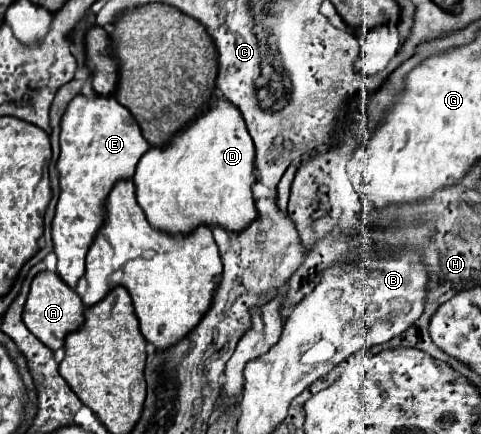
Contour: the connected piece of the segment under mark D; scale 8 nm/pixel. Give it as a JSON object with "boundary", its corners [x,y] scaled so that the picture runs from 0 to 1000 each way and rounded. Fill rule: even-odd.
{"boundary":[[[459,224],[439,233],[439,247],[422,256],[401,283],[389,288],[376,306],[368,306],[343,343],[314,339],[289,371],[285,394],[277,403],[281,454],[289,477],[301,486],[306,509],[335,537],[360,541],[393,541],[410,523],[459,523],[476,537],[493,537],[518,518],[518,509],[534,505],[534,482],[526,463],[522,431],[530,422],[530,339],[522,311],[514,306],[509,279],[501,260]]]}

